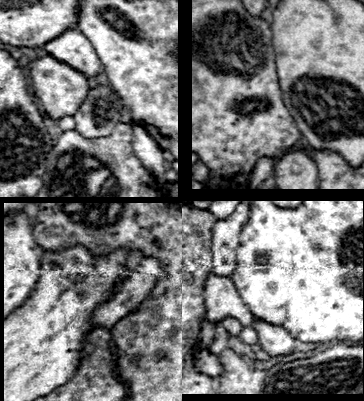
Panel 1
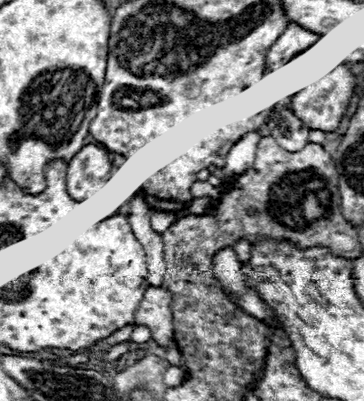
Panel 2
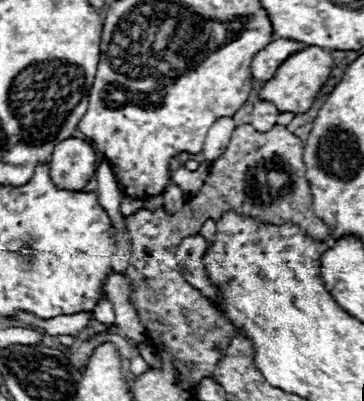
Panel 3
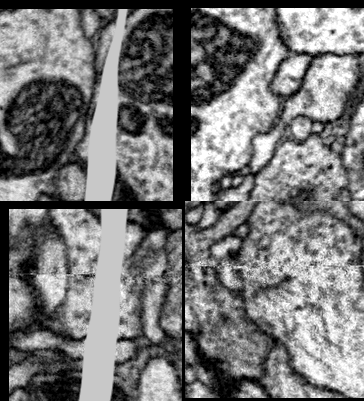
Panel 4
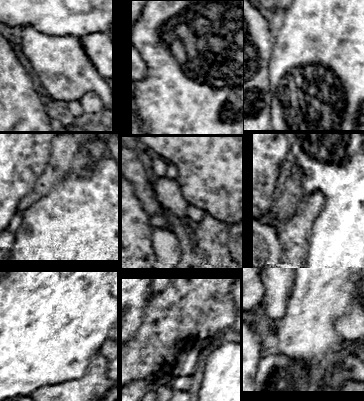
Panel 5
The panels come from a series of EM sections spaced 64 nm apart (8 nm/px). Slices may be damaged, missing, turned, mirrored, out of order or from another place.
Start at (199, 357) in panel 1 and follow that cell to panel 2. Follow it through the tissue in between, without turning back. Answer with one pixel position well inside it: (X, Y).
(173, 378)

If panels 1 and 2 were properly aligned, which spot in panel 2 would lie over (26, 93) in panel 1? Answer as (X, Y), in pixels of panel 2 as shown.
(361, 111)

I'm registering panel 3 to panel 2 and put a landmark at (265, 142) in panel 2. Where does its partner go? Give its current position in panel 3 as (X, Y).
(240, 127)

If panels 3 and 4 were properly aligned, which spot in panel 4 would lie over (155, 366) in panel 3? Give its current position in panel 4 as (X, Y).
(202, 373)

